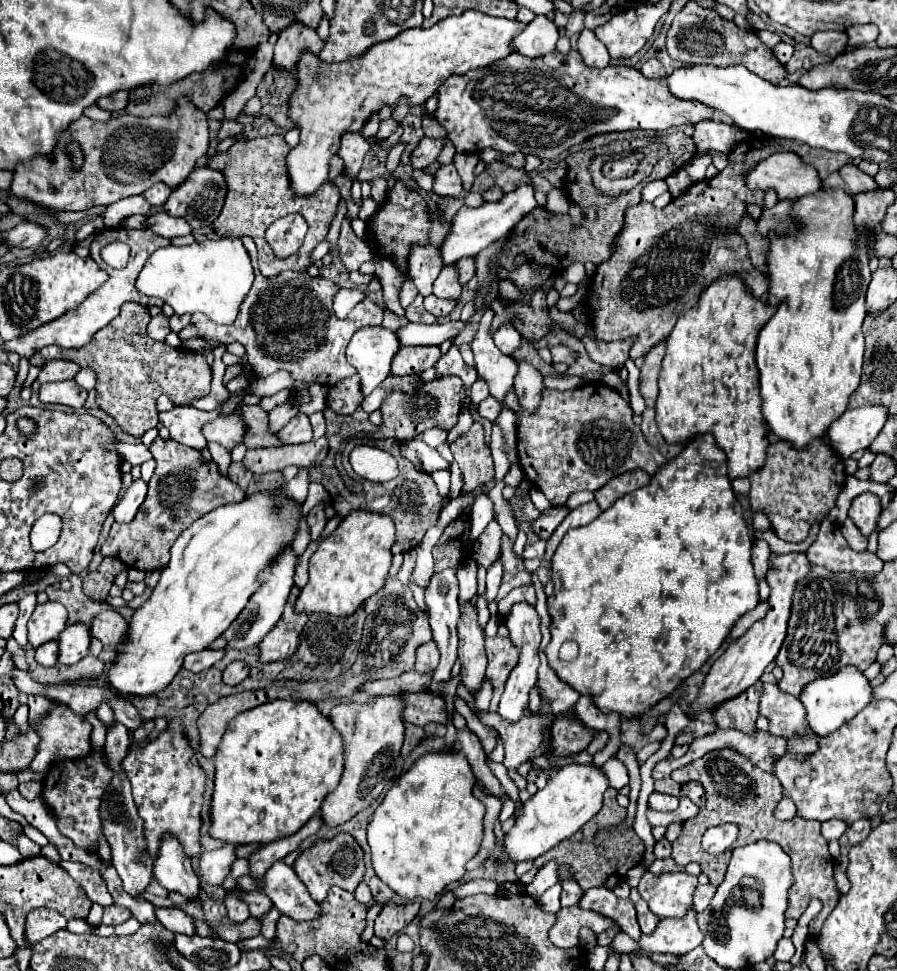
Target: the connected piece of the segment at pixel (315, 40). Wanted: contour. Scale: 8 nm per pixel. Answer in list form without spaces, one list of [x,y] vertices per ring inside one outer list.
[[[294,24],[288,30],[284,30],[274,46],[274,66],[296,74],[296,64],[300,60],[302,52],[318,54],[322,50],[324,42],[318,38],[318,34],[312,28],[304,28],[302,24]]]

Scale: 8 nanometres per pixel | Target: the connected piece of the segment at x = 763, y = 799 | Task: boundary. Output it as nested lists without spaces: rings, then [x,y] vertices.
[[[722,748],[722,750],[714,750],[710,754],[706,754],[700,760],[694,760],[678,770],[672,772],[672,780],[676,780],[676,776],[690,776],[690,780],[696,780],[704,786],[706,790],[706,804],[704,810],[700,808],[700,812],[686,820],[682,826],[680,836],[672,842],[672,858],[686,866],[690,862],[698,862],[702,866],[702,872],[710,878],[710,882],[714,886],[722,884],[722,878],[726,874],[728,868],[728,860],[732,854],[732,848],[726,850],[720,856],[712,856],[708,852],[702,850],[702,834],[710,828],[710,826],[718,826],[718,824],[736,824],[738,826],[738,844],[736,846],[744,846],[750,844],[752,840],[774,840],[782,846],[782,850],[792,858],[792,874],[794,874],[794,886],[790,888],[788,894],[788,910],[786,910],[786,918],[800,918],[802,912],[808,908],[808,902],[812,898],[818,898],[822,902],[822,910],[820,914],[810,922],[810,936],[818,936],[820,928],[824,924],[824,920],[828,918],[828,914],[834,910],[840,894],[836,890],[834,884],[834,858],[828,852],[828,842],[826,838],[822,838],[820,834],[820,822],[818,820],[804,820],[804,818],[792,818],[788,822],[780,822],[774,818],[774,808],[783,798],[782,786],[778,782],[778,778],[774,778],[774,774],[768,774],[760,768],[756,768],[746,756],[738,754],[734,748]]]

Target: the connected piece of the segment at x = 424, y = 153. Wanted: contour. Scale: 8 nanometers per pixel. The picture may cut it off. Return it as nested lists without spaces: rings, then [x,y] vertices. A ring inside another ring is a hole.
[[[422,138],[420,144],[414,148],[414,152],[410,154],[410,164],[412,168],[426,168],[432,162],[436,162],[440,150],[442,150],[442,140],[432,140],[432,138]]]

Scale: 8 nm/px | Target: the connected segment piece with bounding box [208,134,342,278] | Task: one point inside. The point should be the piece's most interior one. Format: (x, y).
(258, 189)

